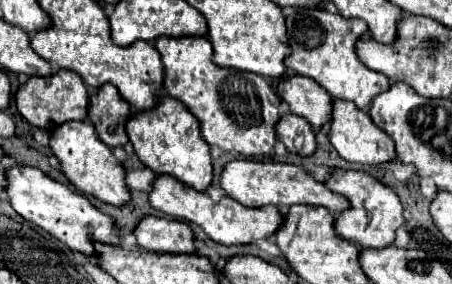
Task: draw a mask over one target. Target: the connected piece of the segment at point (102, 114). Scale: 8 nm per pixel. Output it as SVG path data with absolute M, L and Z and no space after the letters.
M104 84L96 96L90 96L88 120L94 124L98 138L108 146L128 144L126 122L132 116L132 106L120 96L116 86Z

